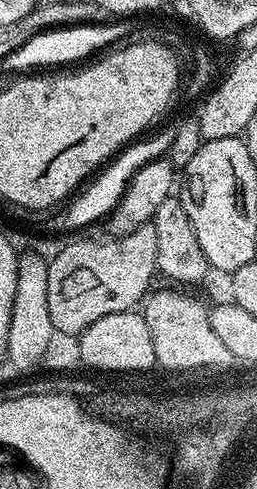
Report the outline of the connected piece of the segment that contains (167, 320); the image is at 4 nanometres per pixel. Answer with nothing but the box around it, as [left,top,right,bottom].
[143,290,233,371]

